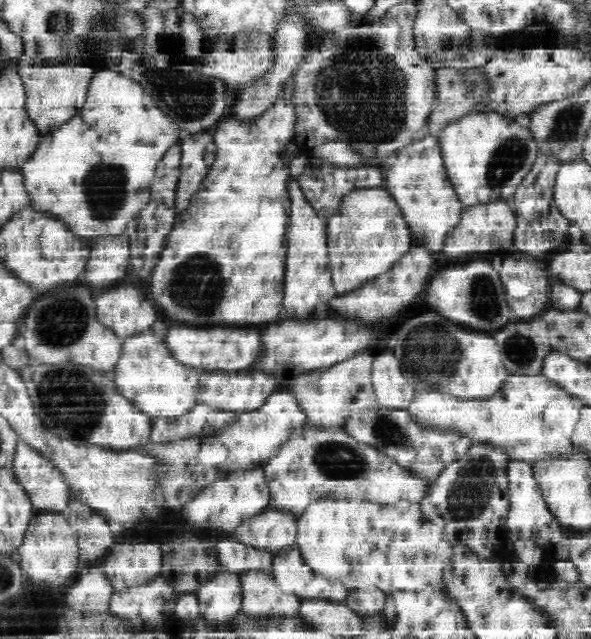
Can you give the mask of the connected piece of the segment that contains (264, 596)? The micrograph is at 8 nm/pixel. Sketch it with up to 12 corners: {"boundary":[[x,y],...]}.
{"boundary":[[270,569],[241,573],[241,609],[297,615],[304,599],[286,593]]}

